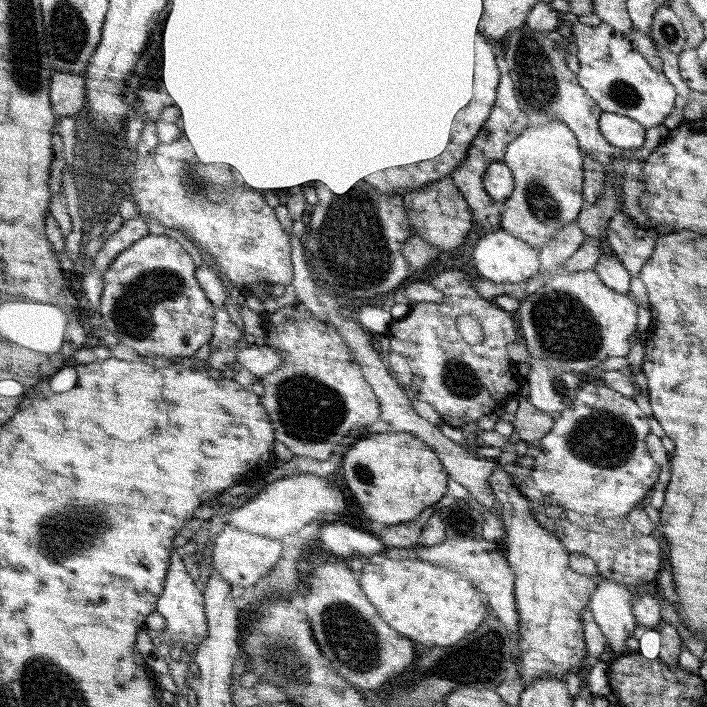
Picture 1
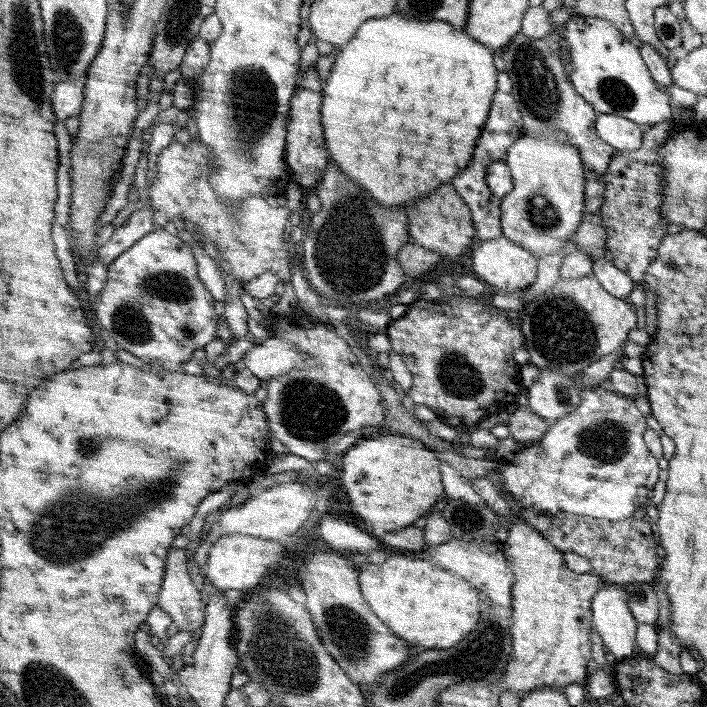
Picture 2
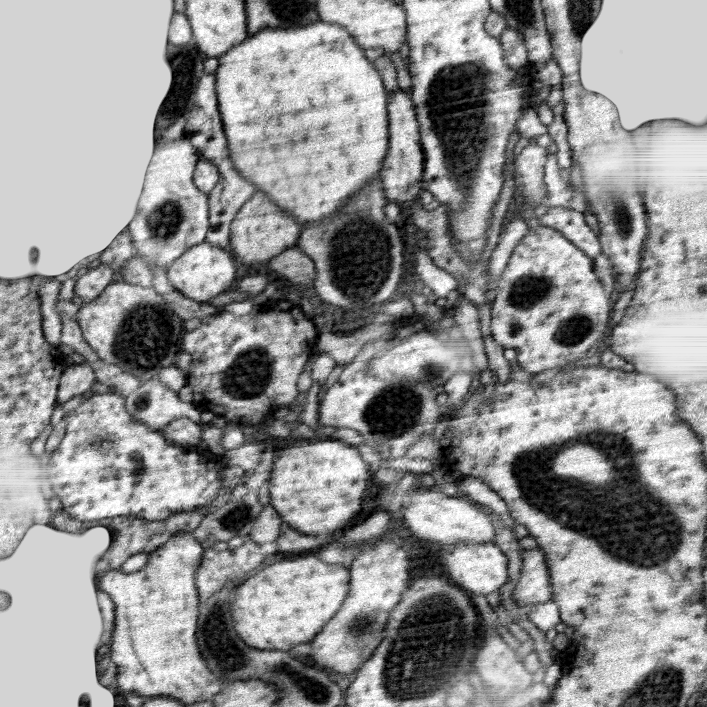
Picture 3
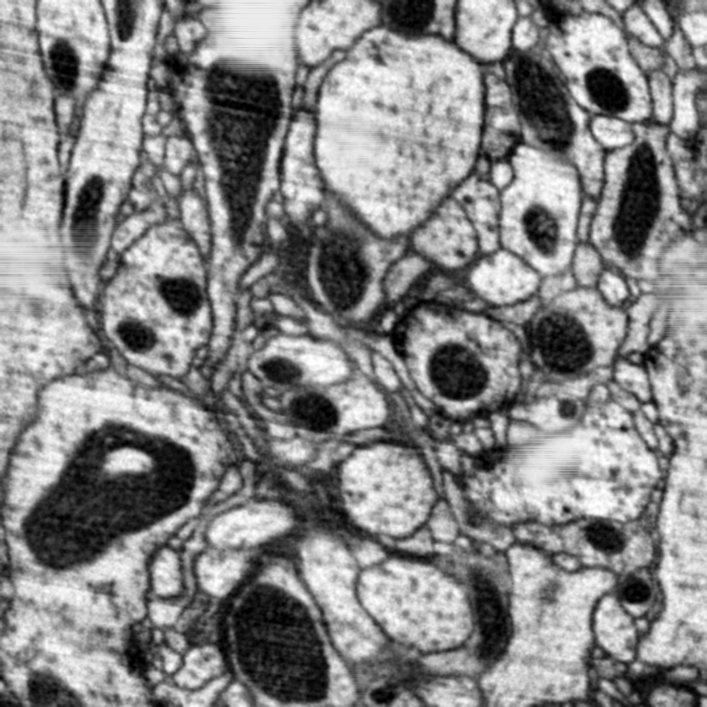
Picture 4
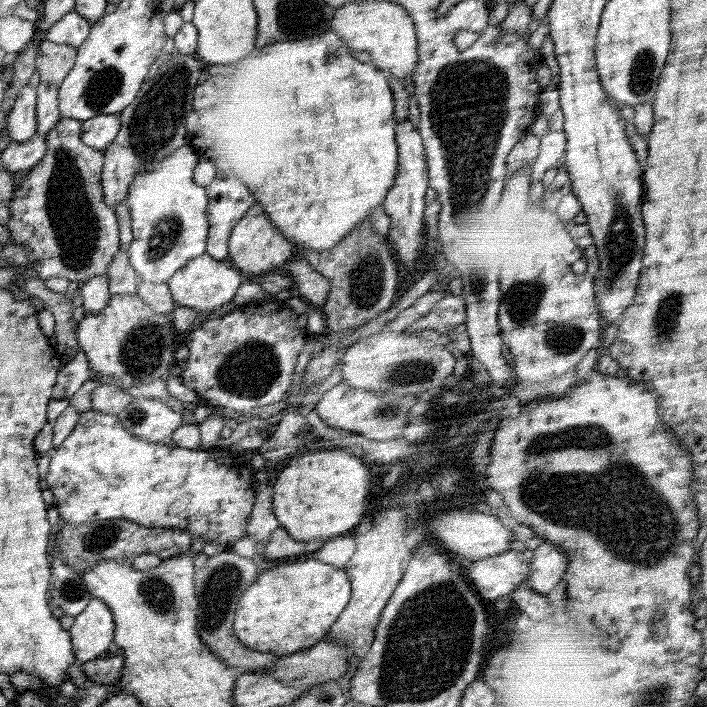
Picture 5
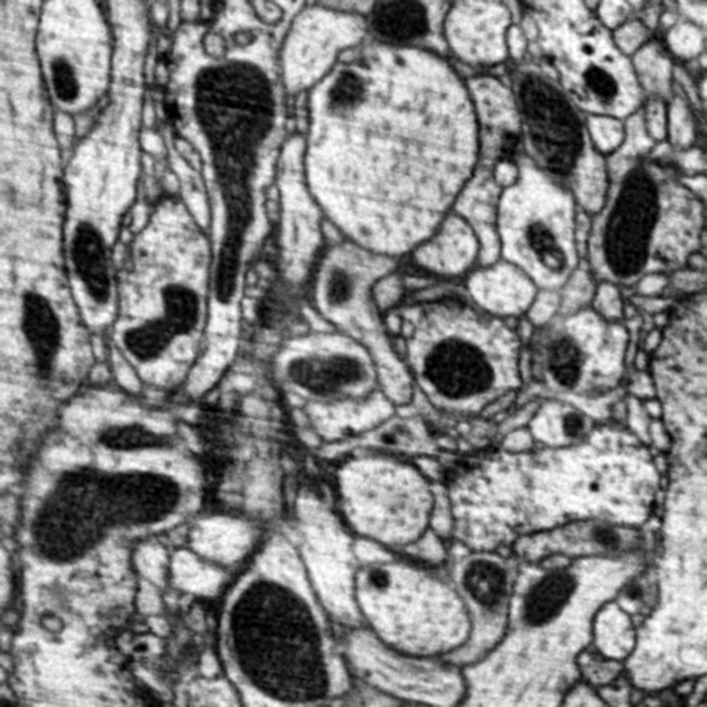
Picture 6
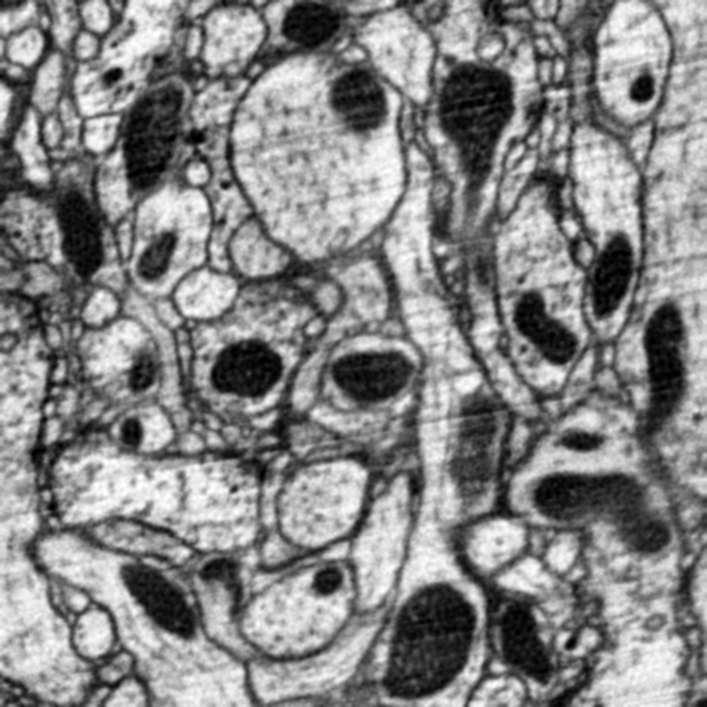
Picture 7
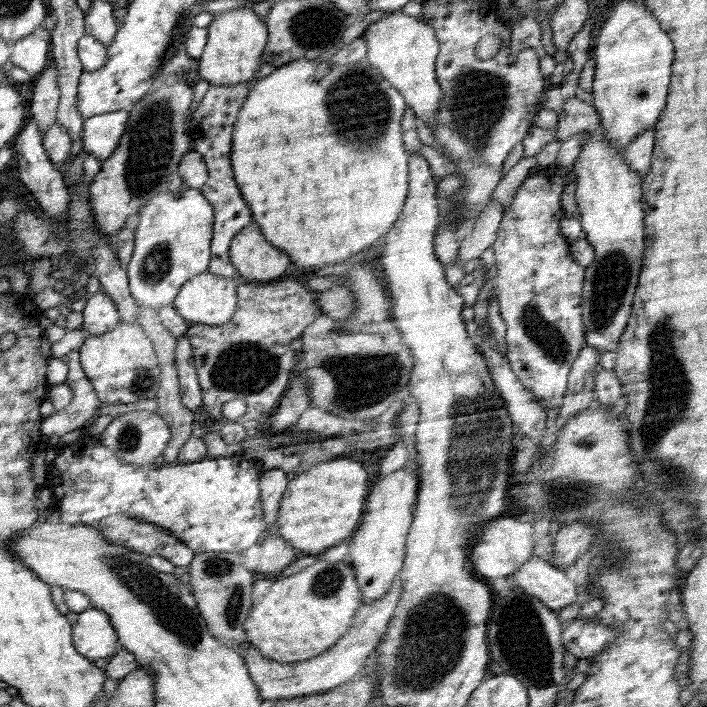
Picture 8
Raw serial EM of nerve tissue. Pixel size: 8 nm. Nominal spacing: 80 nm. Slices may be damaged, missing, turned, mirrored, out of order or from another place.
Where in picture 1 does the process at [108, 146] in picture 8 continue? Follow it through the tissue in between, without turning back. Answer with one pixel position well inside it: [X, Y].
[627, 133]

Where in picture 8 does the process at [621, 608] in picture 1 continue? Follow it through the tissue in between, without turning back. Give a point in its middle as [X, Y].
[91, 635]

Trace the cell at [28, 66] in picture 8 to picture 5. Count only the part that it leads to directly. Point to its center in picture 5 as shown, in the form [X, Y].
[13, 34]

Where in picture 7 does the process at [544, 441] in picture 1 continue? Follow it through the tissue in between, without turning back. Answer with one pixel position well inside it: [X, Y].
[210, 502]

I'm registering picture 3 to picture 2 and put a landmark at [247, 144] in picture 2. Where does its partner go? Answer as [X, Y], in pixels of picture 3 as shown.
[459, 144]

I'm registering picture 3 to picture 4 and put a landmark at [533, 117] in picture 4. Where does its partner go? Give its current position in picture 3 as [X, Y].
[173, 117]

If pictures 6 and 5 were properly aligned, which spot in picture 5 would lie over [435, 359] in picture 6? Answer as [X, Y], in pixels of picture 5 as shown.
[271, 359]

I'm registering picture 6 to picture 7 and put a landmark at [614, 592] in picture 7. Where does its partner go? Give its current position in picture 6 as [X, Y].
[92, 592]

